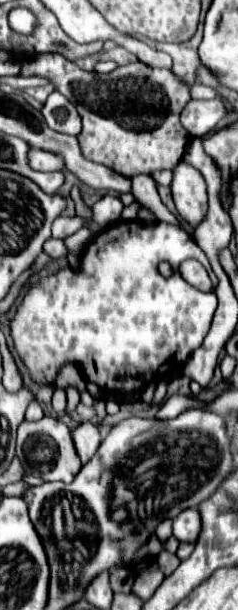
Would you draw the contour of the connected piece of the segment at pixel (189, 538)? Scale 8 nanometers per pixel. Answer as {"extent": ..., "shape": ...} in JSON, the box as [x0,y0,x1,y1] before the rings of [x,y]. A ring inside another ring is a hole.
{"extent":[172,508,200,542],"shape":[[[188,508],[186,512],[180,512],[178,518],[174,518],[172,536],[180,542],[196,542],[200,532],[200,514],[196,508]]]}

